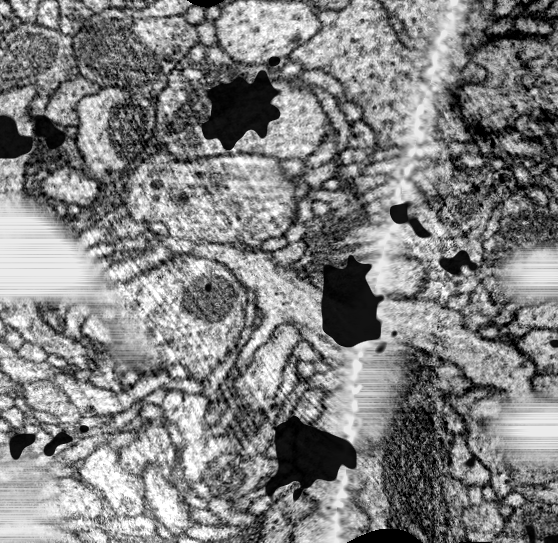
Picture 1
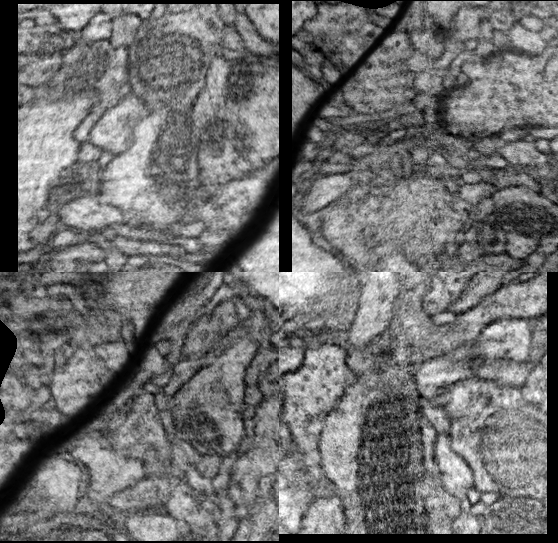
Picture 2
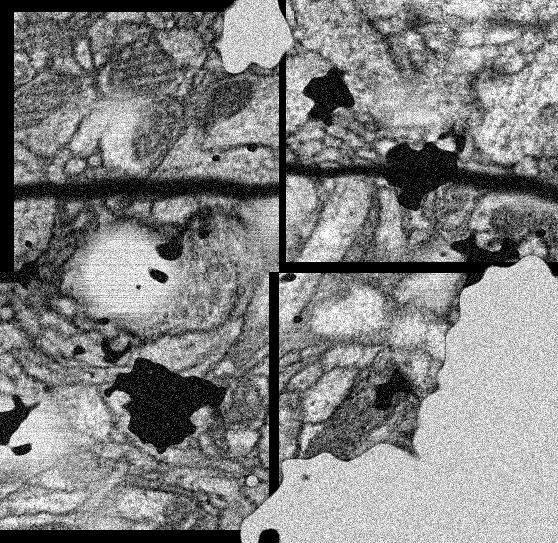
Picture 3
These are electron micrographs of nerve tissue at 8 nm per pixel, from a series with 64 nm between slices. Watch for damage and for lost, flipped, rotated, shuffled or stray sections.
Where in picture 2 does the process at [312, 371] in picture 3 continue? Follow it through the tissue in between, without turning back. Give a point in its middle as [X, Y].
[273, 424]

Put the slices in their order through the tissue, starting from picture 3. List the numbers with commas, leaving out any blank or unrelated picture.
3, 1, 2

